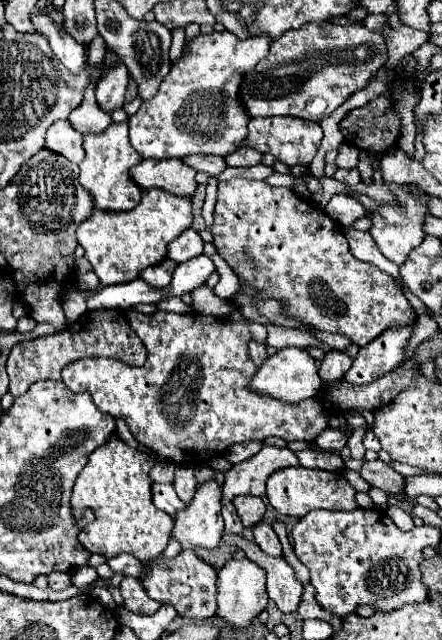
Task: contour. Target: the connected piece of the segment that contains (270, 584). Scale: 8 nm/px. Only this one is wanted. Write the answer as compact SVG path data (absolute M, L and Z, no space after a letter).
M224 532L226 544L236 544L244 551L246 557L254 560L266 570L266 590L268 598L274 600L274 604L284 612L290 614L300 602L302 596L302 584L294 578L294 572L286 560L276 560L272 556L266 556L255 542L248 542L242 536L232 536Z

